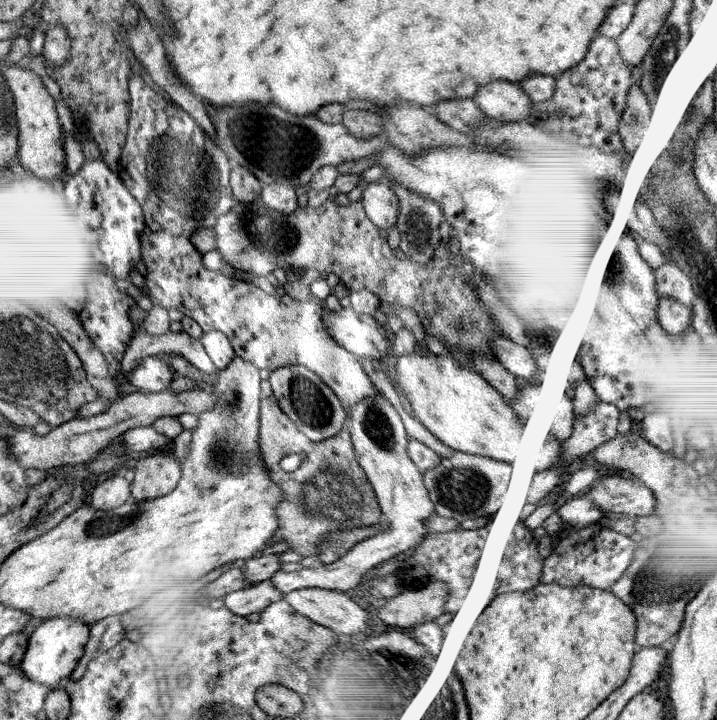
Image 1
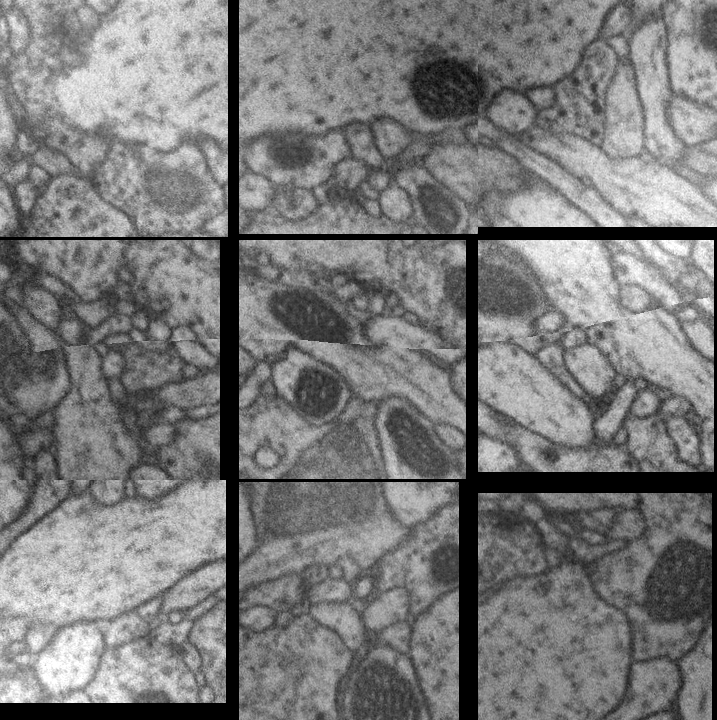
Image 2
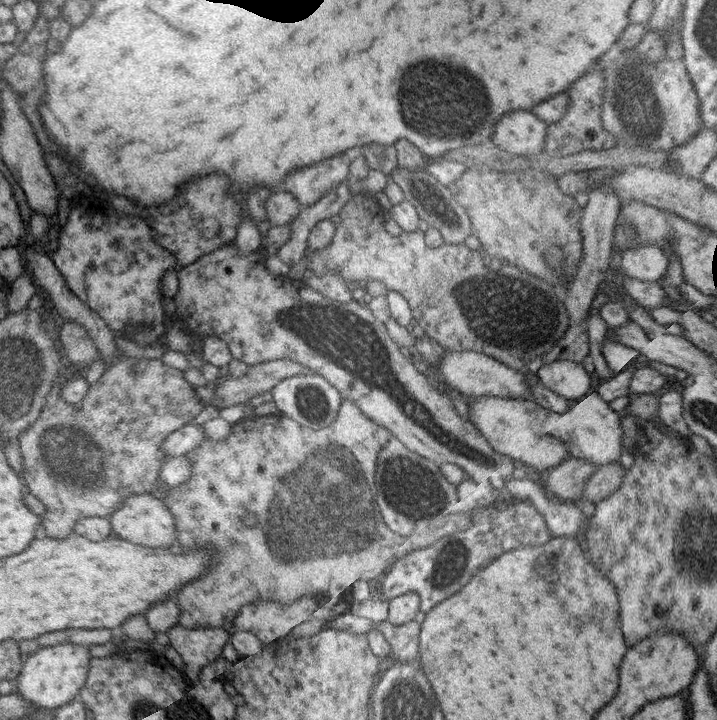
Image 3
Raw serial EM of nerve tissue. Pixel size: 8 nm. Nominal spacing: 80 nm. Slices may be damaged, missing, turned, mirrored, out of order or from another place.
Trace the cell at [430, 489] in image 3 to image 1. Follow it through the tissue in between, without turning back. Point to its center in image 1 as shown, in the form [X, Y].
[378, 434]

